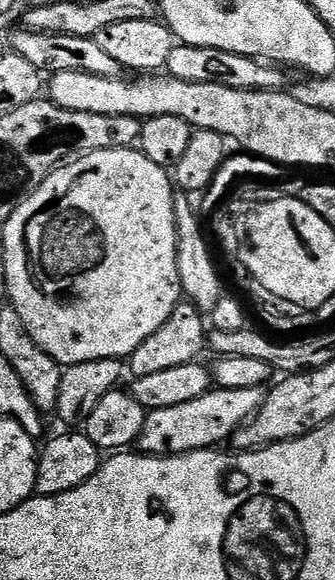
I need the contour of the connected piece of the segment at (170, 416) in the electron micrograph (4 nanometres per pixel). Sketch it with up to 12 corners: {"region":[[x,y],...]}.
{"region":[[213,388],[147,411],[139,449],[158,458],[227,443],[261,388]]}

